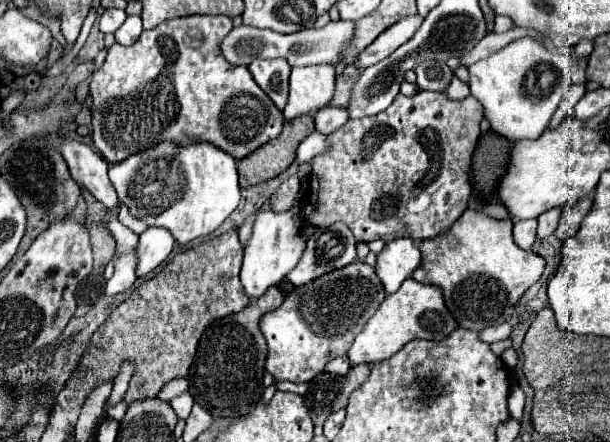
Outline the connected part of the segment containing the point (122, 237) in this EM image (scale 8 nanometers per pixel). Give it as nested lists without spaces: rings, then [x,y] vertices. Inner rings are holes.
[[[107,213],[105,215],[105,227],[109,227],[111,235],[117,241],[117,251],[115,251],[115,275],[107,281],[105,285],[105,295],[117,295],[127,291],[137,275],[135,275],[135,267],[137,267],[137,245],[139,245],[139,237],[129,231],[125,225],[121,225],[117,221],[115,215]]]

